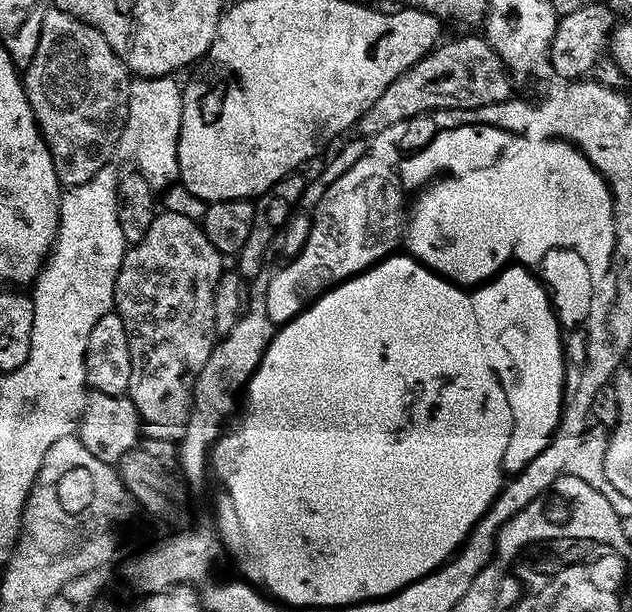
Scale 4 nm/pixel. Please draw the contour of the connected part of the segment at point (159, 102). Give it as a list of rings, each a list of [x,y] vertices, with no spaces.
[[[139,77],[131,84],[129,93],[129,117],[127,128],[119,142],[118,154],[124,155],[131,163],[143,163],[141,174],[147,178],[152,189],[171,187],[180,182],[179,138],[183,120],[182,86],[175,84],[171,77],[146,79]]]

